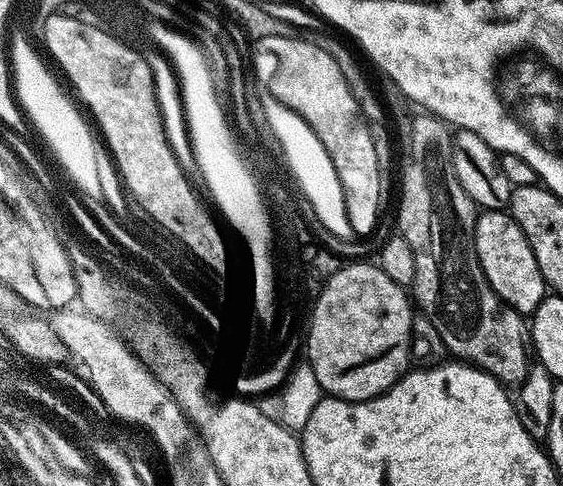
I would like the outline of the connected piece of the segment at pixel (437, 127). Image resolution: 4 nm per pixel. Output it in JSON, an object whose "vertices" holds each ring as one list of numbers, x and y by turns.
{"vertices":[[434,114,429,118,417,119,413,140,415,140,415,152,421,154,415,154,416,165,407,168,404,209,401,210,401,221,395,224,397,230,402,227,406,229,403,237,407,240,407,244,411,244,411,252,415,252,417,272,411,294,416,305,439,332,444,349,448,353,453,353,450,355,481,367,500,379,503,384,510,384,509,382,520,384,531,369,531,354,527,349,526,319,511,309,493,291,477,256,465,256,465,262,461,262,461,266,451,260,439,260,441,246,435,242,439,236,435,218,431,218,431,202,427,182,423,178,425,168,423,164,429,152,425,150,427,138,431,138,429,146,433,148,433,138,437,134,447,133,450,129,448,122,435,117]]}

